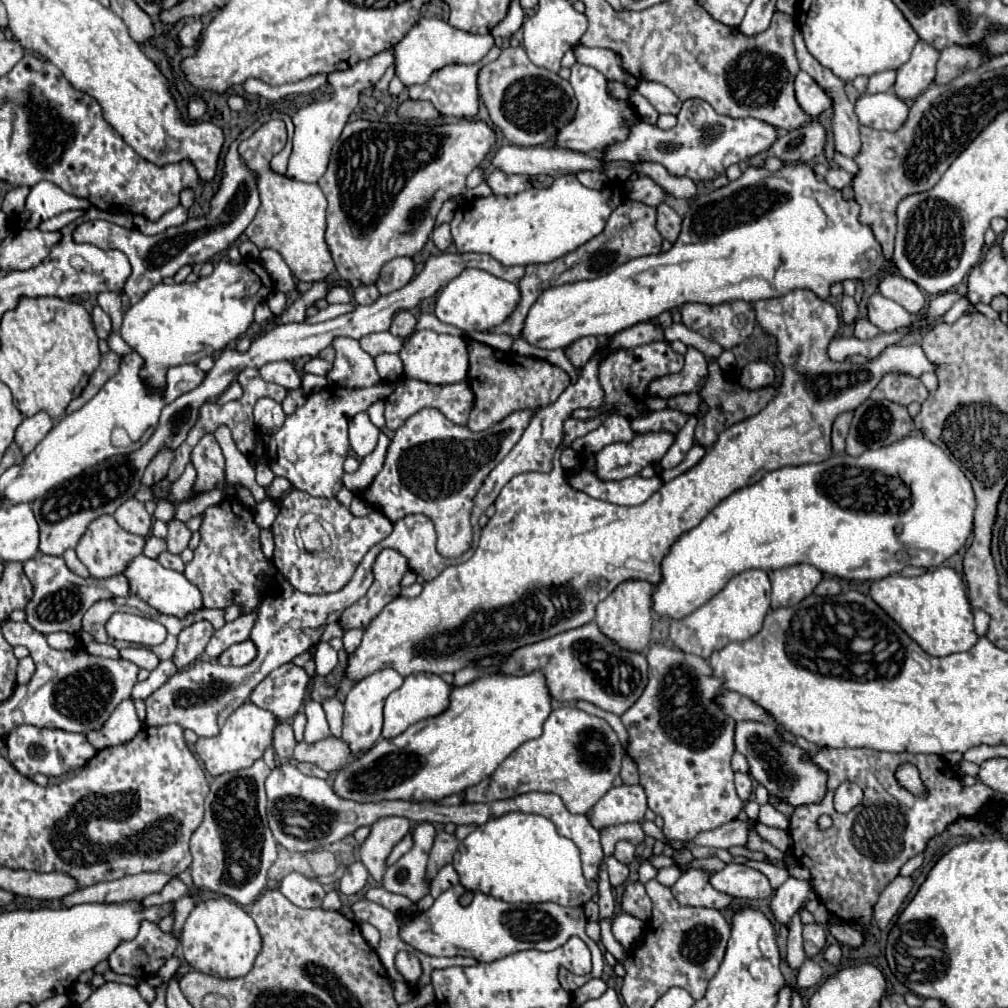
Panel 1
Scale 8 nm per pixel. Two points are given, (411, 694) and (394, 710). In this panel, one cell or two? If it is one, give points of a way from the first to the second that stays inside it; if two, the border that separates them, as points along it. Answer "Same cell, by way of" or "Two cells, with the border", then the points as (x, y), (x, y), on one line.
Same cell, by way of (404, 702)

